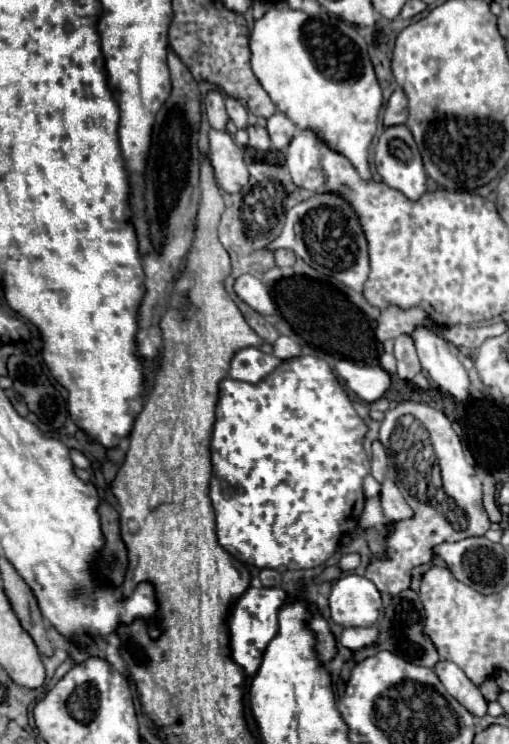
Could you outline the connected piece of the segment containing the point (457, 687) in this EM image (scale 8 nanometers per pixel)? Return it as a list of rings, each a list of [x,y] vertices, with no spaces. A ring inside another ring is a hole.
[[[437,662],[433,672],[441,680],[441,684],[447,688],[447,692],[463,704],[473,716],[485,716],[487,714],[487,702],[481,696],[481,690],[461,672],[459,666],[453,662]]]

